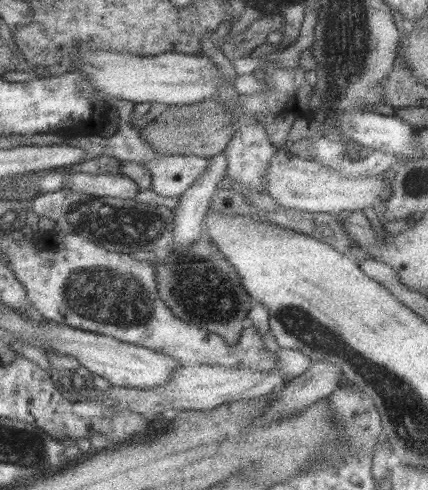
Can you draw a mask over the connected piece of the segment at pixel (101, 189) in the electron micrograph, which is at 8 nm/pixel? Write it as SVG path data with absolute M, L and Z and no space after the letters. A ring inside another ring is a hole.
M79 172L71 173L69 183L63 187L63 190L87 192L99 197L133 199L141 189L127 176L119 174L99 174L97 176Z

